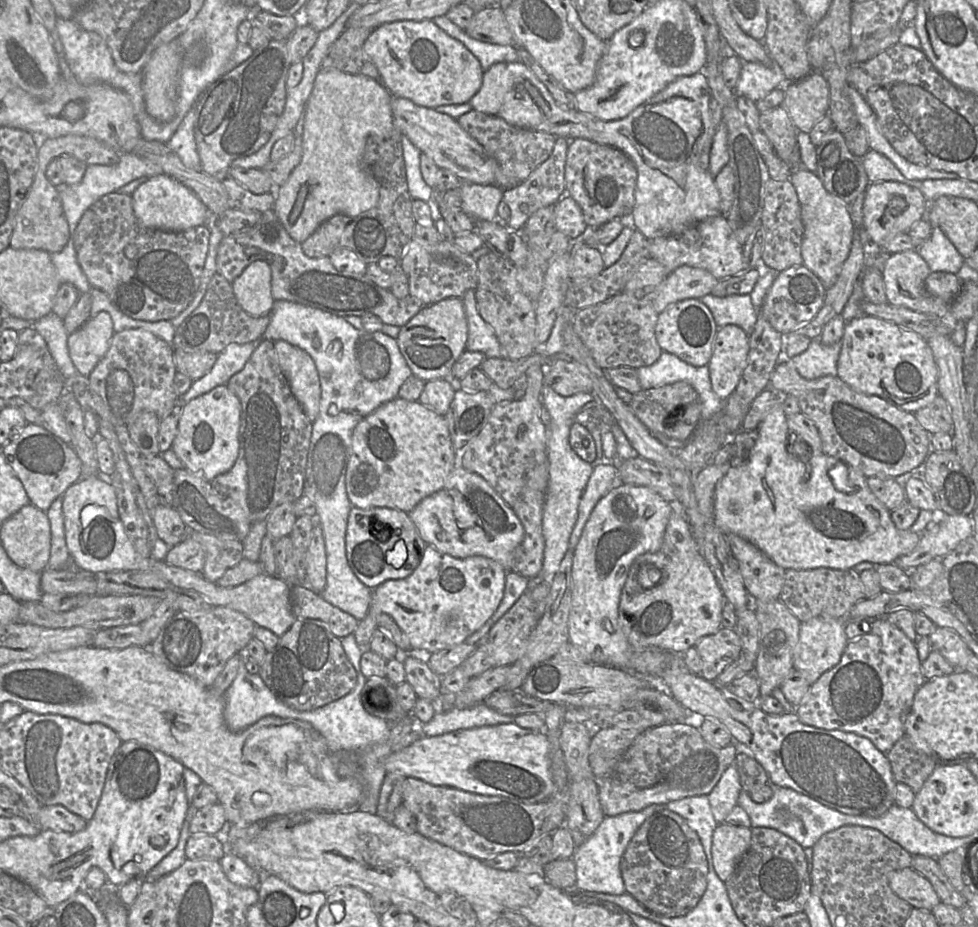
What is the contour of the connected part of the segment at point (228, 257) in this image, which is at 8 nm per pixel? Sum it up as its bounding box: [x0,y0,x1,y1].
[217,209,426,327]

